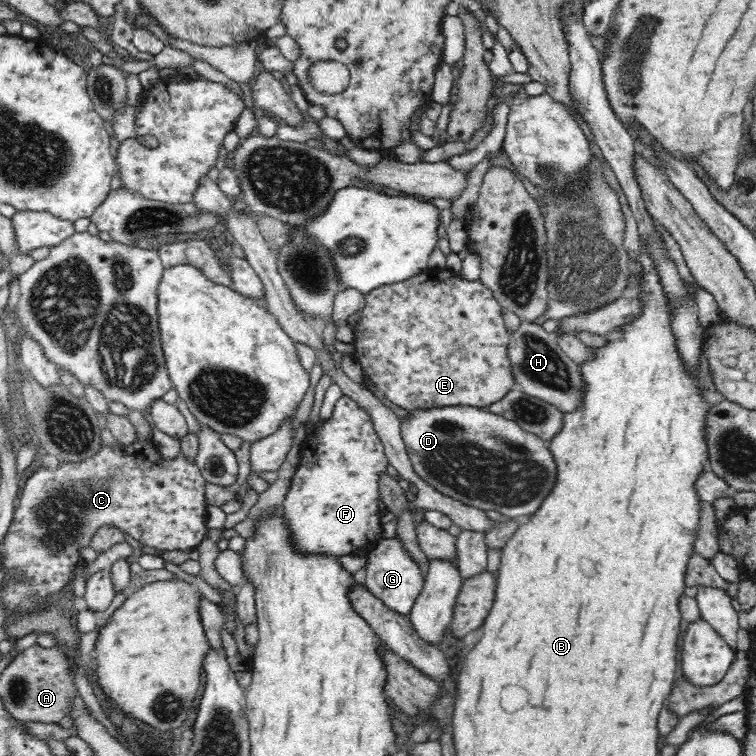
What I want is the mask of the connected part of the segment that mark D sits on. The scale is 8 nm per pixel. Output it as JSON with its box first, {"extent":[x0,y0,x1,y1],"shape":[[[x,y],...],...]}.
{"extent":[400,406,556,520],"shape":[[[469,406],[432,408],[432,411],[414,410],[410,411],[410,416],[401,420],[400,429],[402,429],[402,438],[404,439],[408,456],[412,463],[414,463],[414,467],[416,467],[418,475],[420,475],[420,477],[424,477],[424,480],[428,481],[430,485],[438,489],[438,491],[442,494],[451,496],[464,504],[479,508],[479,510],[494,510],[500,513],[504,518],[511,517],[514,519],[519,518],[524,520],[534,512],[538,511],[540,503],[553,487],[556,478],[556,465],[553,461],[551,452],[547,447],[547,442],[535,434],[526,432],[513,420],[506,420],[503,416],[492,414],[490,410],[472,408]]]}

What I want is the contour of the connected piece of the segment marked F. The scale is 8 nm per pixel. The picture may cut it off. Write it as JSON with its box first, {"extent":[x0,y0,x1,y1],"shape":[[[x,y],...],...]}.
{"extent":[282,395,390,556],"shape":[[[342,395],[332,416],[307,434],[282,504],[296,547],[308,553],[348,556],[370,551],[382,539],[379,486],[390,461],[373,426],[371,412]]]}

